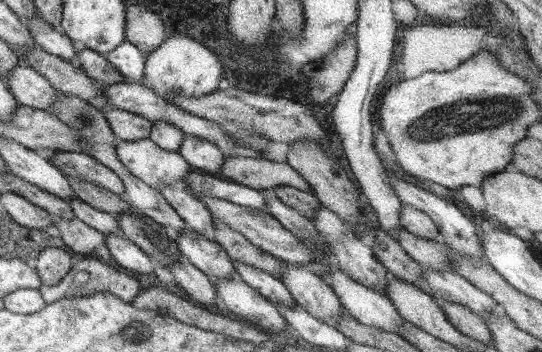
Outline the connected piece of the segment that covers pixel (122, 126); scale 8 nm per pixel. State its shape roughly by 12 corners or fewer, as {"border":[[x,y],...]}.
{"border":[[114,107],[103,113],[119,141],[150,138],[153,122]]}

